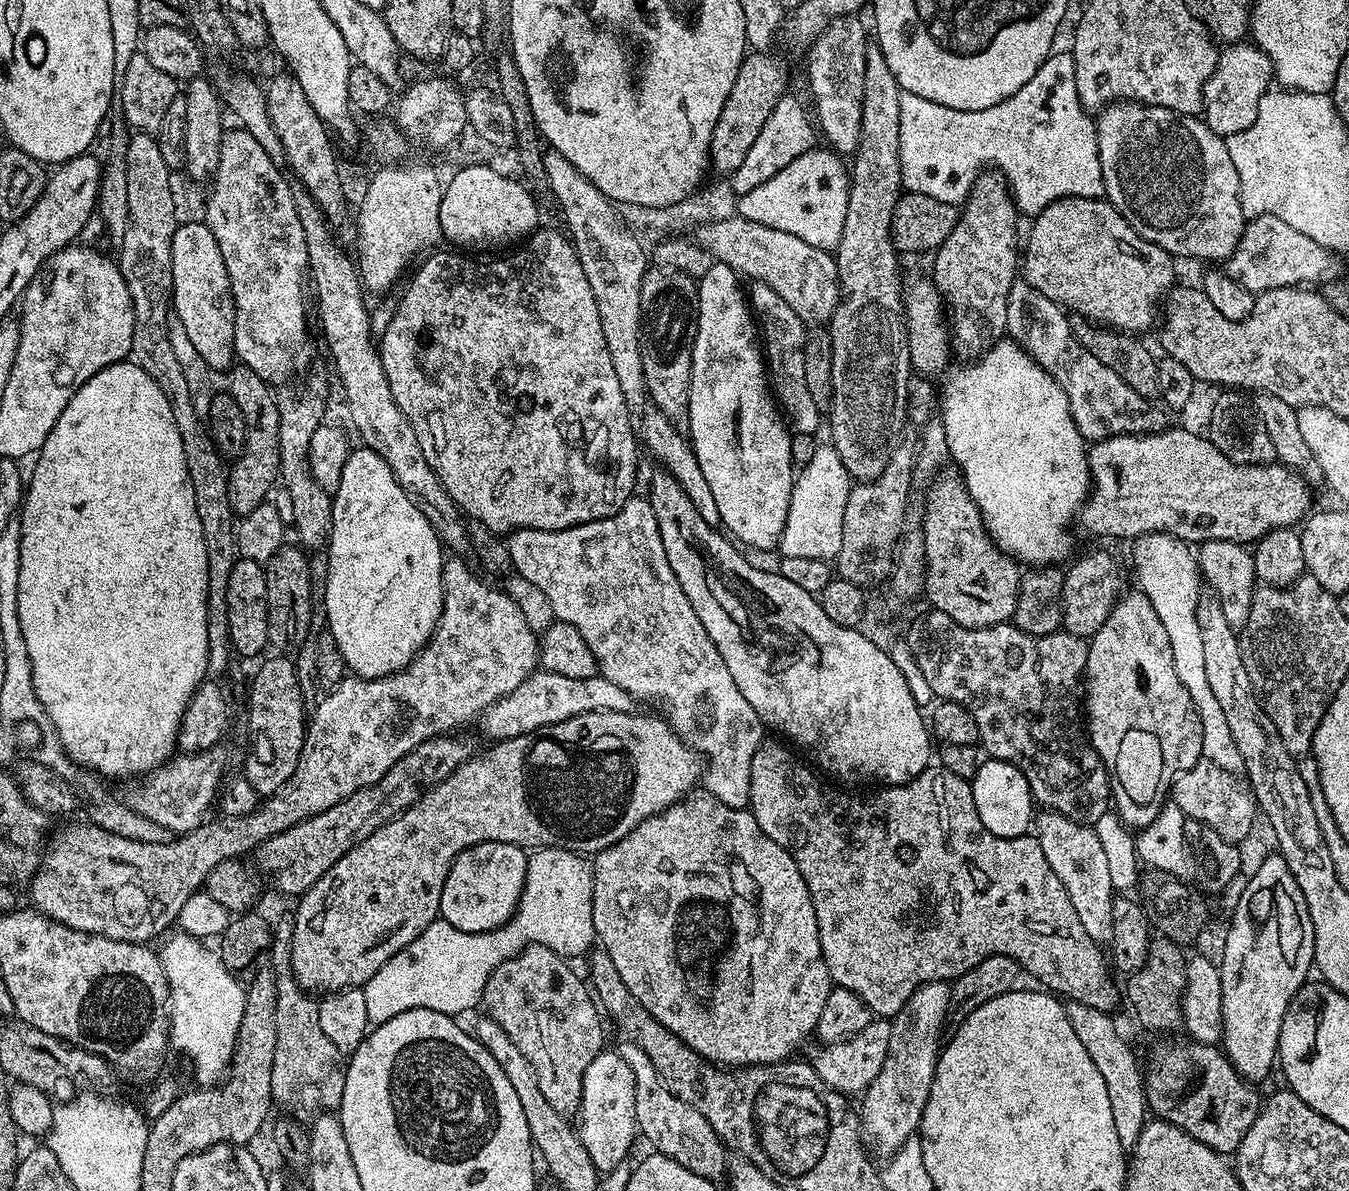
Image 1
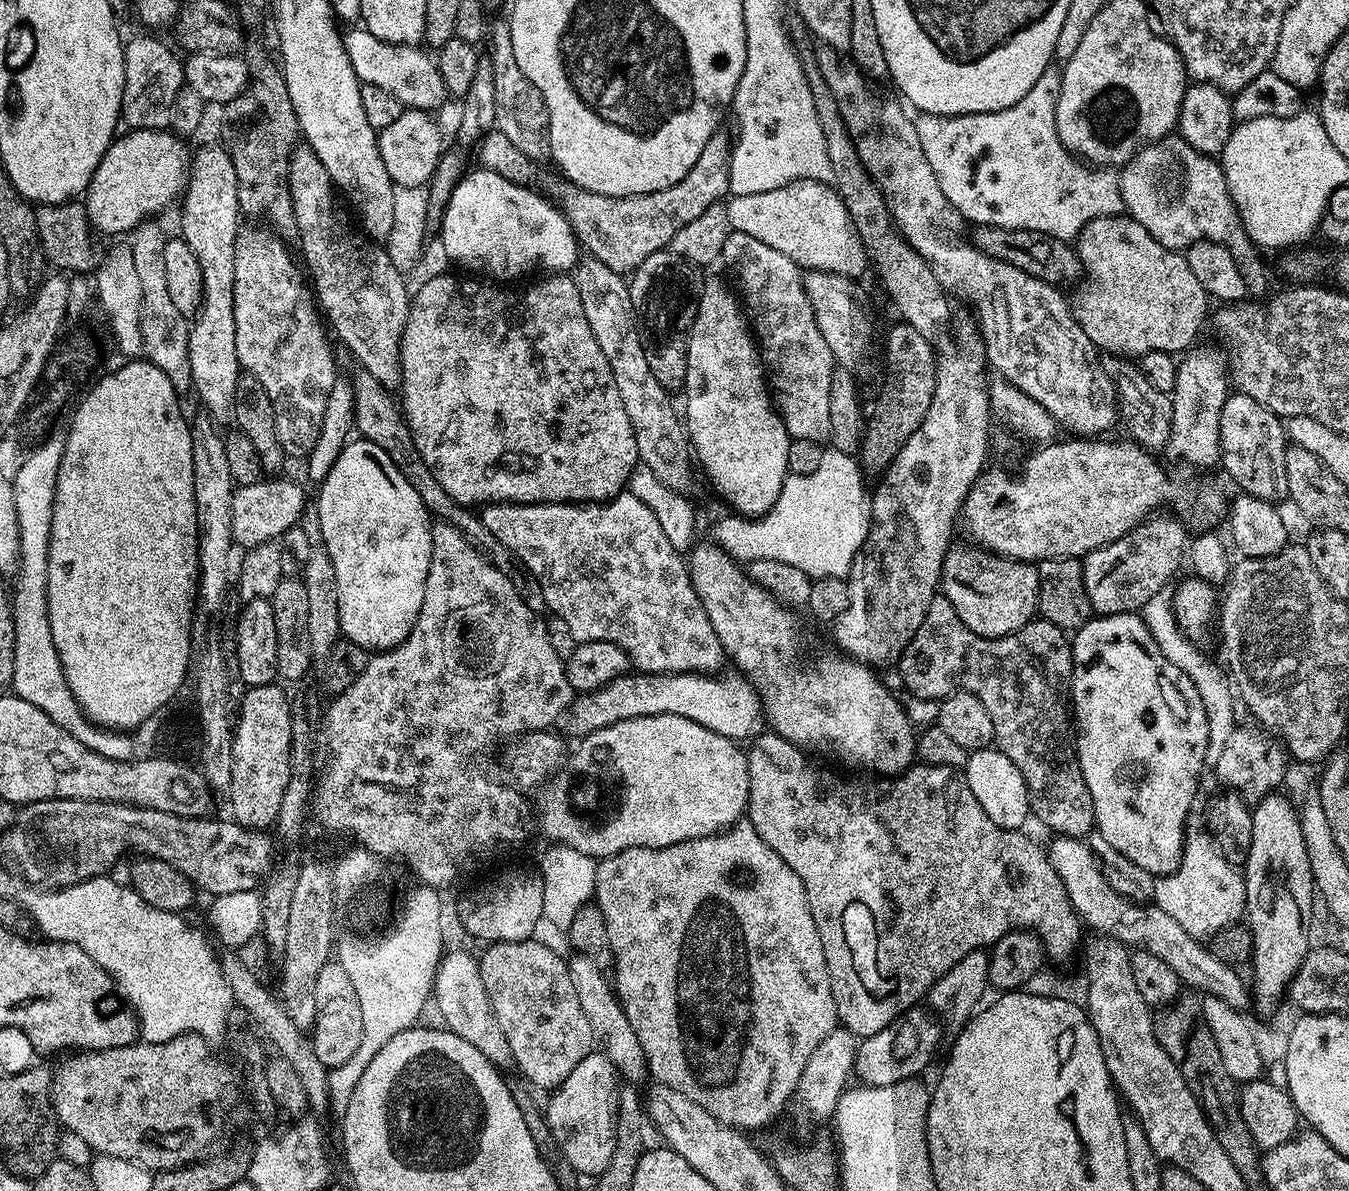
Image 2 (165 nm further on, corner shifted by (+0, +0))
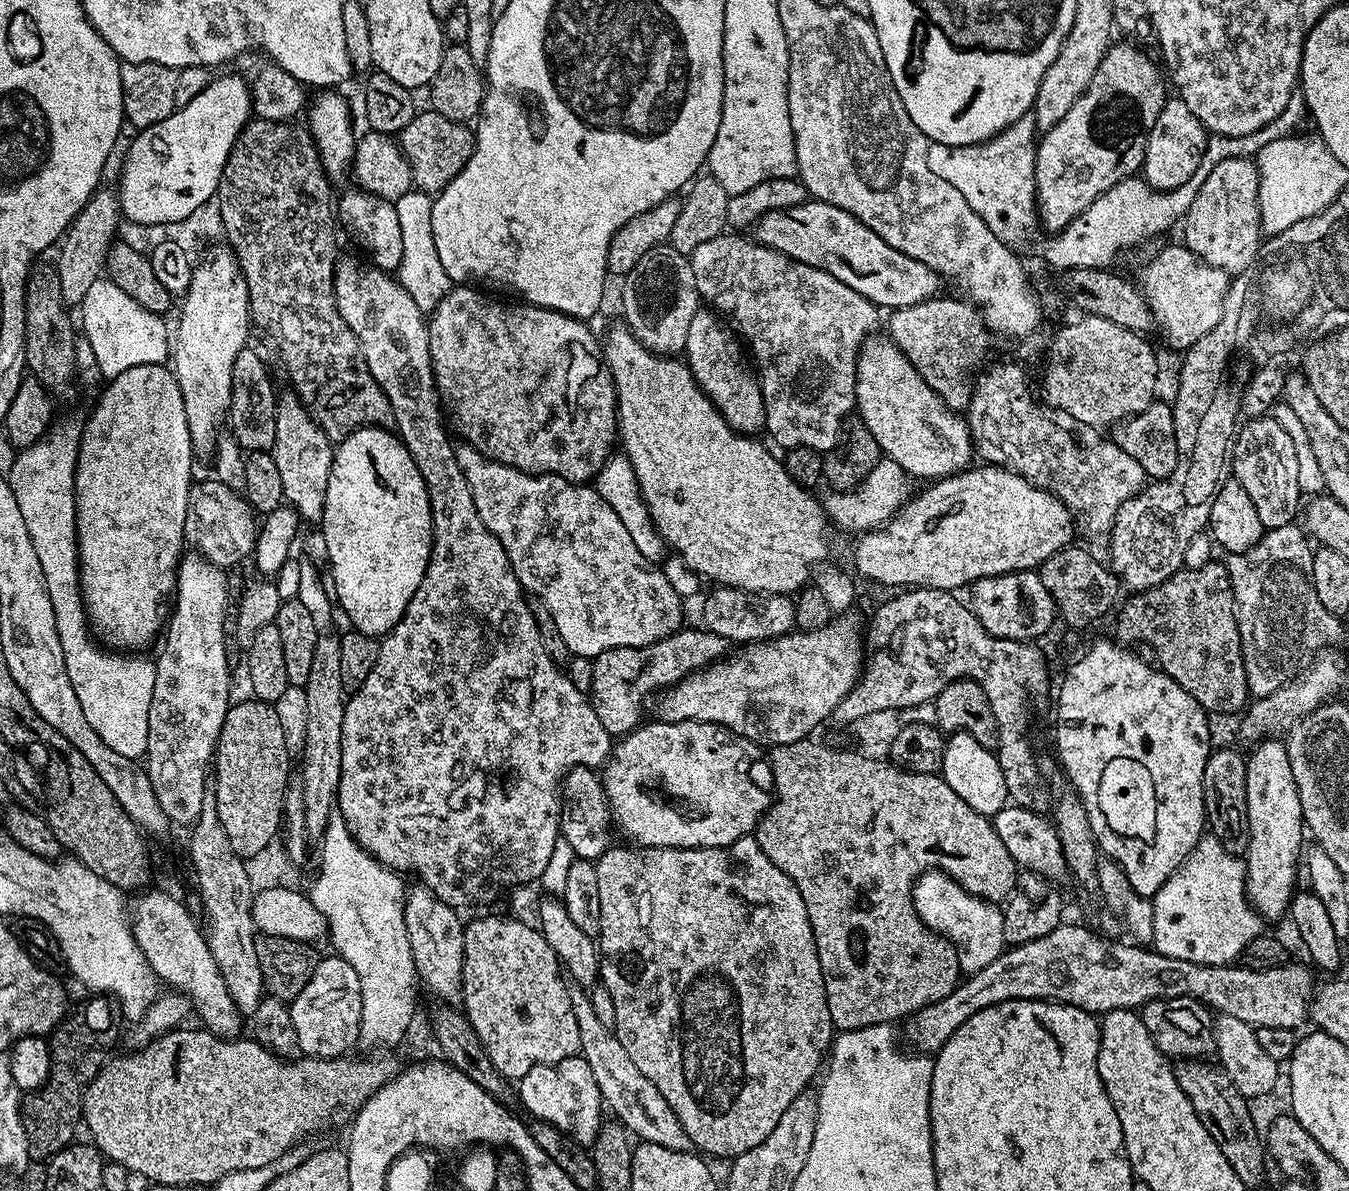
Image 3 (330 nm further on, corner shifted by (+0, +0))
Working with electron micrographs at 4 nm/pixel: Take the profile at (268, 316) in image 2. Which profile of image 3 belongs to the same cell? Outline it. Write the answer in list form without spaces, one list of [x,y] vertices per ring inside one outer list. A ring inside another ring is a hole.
[[[295,394],[281,395],[276,402],[276,437],[270,449],[282,478],[284,499],[301,521],[319,525],[324,519],[326,486],[332,469],[333,441],[320,429],[311,411]]]

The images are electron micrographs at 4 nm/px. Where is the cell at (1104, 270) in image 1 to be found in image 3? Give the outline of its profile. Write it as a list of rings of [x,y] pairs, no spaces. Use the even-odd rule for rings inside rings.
[[[1177,246],[1177,248],[1164,248],[1144,269],[1140,272],[1138,287],[1143,292],[1146,302],[1152,308],[1152,319],[1157,329],[1164,331],[1168,344],[1172,348],[1187,350],[1198,342],[1198,338],[1206,338],[1218,320],[1222,317],[1223,303],[1229,286],[1229,273],[1218,270],[1206,262],[1202,262],[1189,248]]]

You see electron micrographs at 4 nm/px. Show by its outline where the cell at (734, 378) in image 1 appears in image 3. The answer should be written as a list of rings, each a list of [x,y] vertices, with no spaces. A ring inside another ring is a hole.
[[[701,310],[694,314],[694,319],[690,321],[690,331],[686,333],[683,355],[698,386],[708,395],[710,402],[719,410],[722,418],[726,418],[732,429],[745,434],[756,434],[764,428],[766,410],[760,377],[754,371],[733,329],[715,311]]]

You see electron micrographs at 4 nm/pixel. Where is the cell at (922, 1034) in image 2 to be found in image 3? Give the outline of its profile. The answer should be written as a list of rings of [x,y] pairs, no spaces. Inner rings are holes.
[[[1061,922],[1057,928],[1050,930],[1050,934],[1046,934],[1046,938],[1009,947],[1001,956],[994,958],[990,966],[985,966],[982,970],[961,979],[955,987],[945,991],[930,1006],[912,1013],[907,1021],[908,1036],[920,1047],[917,1049],[921,1053],[935,1054],[947,1042],[950,1034],[954,1034],[954,1030],[958,1030],[958,1026],[966,1022],[966,1018],[974,1018],[978,1010],[998,1006],[1007,1000],[1047,1000],[1069,1004],[1082,1009],[1083,1012],[1103,1014],[1119,1008],[1136,1010],[1152,1000],[1193,996],[1213,1013],[1242,1018],[1242,1022],[1252,1025],[1255,1029],[1284,1027],[1296,1030],[1303,1020],[1305,1022],[1309,1019],[1309,1004],[1314,995],[1314,983],[1312,984],[1313,969],[1307,963],[1304,965],[1289,962],[1280,968],[1267,968],[1259,972],[1243,966],[1195,964],[1181,958],[1164,957],[1151,947],[1141,946],[1136,942],[1129,943],[1115,944],[1112,940],[1103,940],[1098,933],[1091,932],[1080,924]]]

